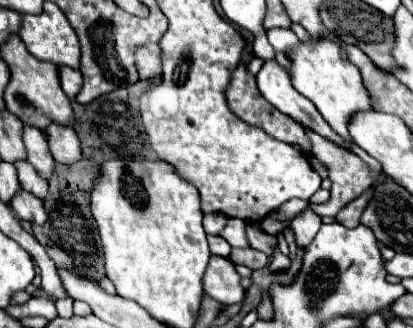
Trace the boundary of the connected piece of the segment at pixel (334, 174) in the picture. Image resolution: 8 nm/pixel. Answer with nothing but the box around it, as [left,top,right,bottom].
[307,132,373,216]

